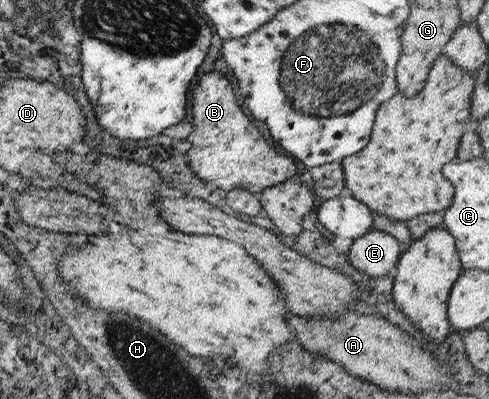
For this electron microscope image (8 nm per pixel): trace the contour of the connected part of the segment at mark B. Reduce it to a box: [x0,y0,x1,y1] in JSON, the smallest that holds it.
[185,72,295,194]

